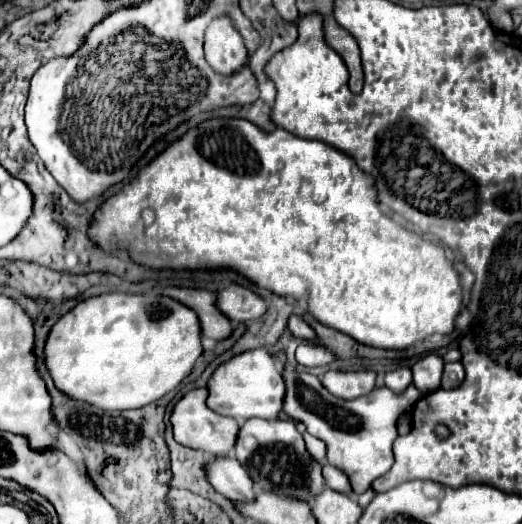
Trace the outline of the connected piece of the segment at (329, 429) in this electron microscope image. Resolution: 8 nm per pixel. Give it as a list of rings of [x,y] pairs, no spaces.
[[[284,370],[284,380],[286,380],[284,412],[290,418],[302,422],[312,436],[326,442],[328,462],[340,468],[350,478],[352,490],[356,494],[366,492],[376,478],[380,478],[390,470],[390,466],[394,464],[392,442],[398,438],[396,420],[420,398],[420,392],[414,384],[410,384],[400,394],[382,386],[370,392],[368,396],[360,396],[356,400],[342,400],[332,396],[322,386],[322,382],[312,374],[298,370]]]

